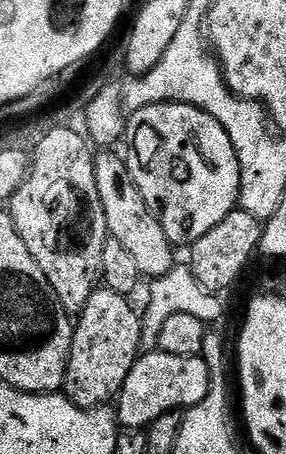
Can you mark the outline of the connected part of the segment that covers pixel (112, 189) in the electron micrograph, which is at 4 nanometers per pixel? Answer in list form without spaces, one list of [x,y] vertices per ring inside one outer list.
[[[101,150],[96,153],[93,165],[110,237],[123,242],[124,248],[131,253],[133,261],[139,266],[142,277],[156,278],[167,275],[175,265],[175,246],[167,238],[155,213],[147,206],[143,194],[139,194],[129,173],[128,163],[122,157],[120,160],[113,150]]]

